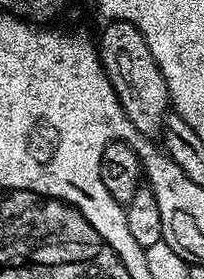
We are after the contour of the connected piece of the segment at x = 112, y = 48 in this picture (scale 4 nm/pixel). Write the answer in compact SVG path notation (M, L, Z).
M108 21L106 25L103 35L97 38L97 49L105 72L117 92L121 108L138 132L158 135L169 113L165 76L161 76L161 68L157 68L157 60L153 60L153 52L149 52L145 36L141 36L141 32L133 28L133 24Z

